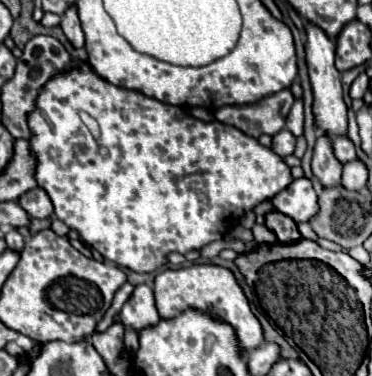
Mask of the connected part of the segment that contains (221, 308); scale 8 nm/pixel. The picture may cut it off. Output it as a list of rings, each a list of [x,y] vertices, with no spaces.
[[[195,264],[189,268],[165,270],[155,276],[153,292],[155,292],[155,304],[157,304],[159,318],[163,318],[163,320],[171,320],[177,314],[193,308],[193,310],[201,310],[201,312],[213,316],[215,320],[231,324],[235,330],[237,344],[239,344],[241,352],[249,352],[249,350],[259,348],[263,344],[261,324],[253,316],[241,286],[237,284],[235,276],[227,268],[213,266],[213,264]]]

